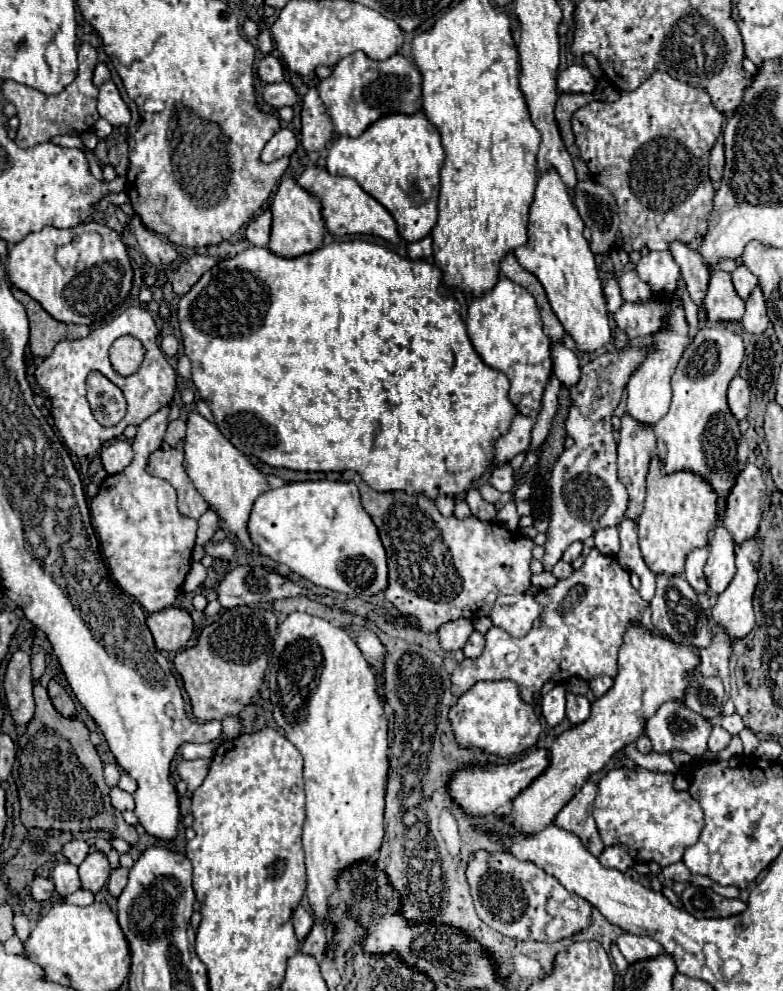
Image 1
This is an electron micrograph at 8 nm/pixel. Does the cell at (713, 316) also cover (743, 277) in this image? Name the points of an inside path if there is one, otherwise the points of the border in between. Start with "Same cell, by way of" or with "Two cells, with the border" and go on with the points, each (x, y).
Two cells, with the border (731, 274), (734, 289), (736, 290), (738, 297), (740, 297), (740, 299), (745, 300)

